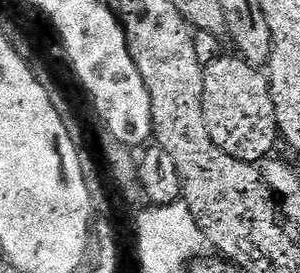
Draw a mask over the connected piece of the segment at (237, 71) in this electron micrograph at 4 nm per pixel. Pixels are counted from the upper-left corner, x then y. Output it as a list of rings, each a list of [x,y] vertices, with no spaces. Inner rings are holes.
[[[230,53],[223,54],[222,59],[208,65],[202,76],[204,125],[208,125],[212,141],[216,141],[228,157],[236,157],[245,163],[258,165],[269,160],[275,154],[274,146],[280,143],[269,78],[245,59]]]

